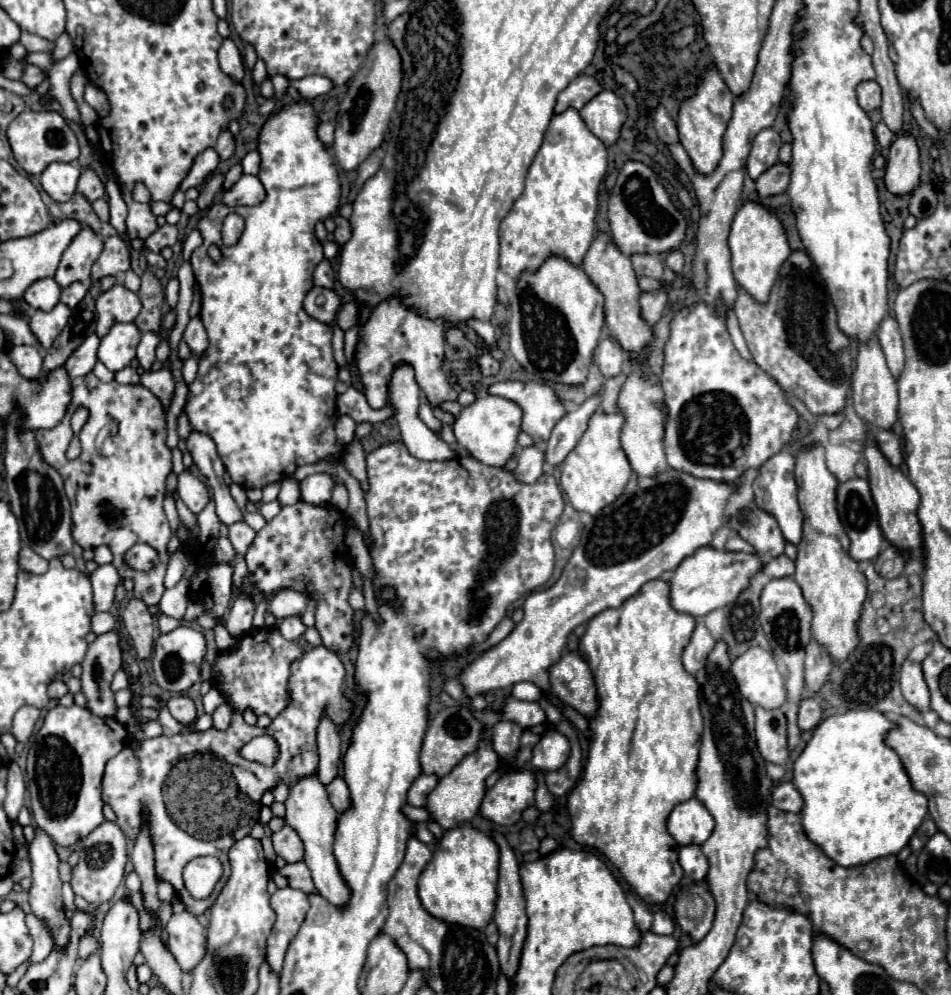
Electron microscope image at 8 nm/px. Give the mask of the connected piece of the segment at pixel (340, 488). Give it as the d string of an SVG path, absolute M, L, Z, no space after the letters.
M336 481L336 487L332 491L332 499L330 505L334 505L336 509L344 511L348 507L348 489L342 485L342 481Z

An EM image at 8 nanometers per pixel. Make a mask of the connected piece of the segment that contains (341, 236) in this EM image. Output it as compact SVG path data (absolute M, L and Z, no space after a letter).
M336 215L336 217L334 217L334 221L336 221L336 231L334 231L336 243L338 243L338 245L344 245L344 243L350 239L350 235L352 235L350 221L348 221L348 219L344 219L344 217L340 217L340 215Z

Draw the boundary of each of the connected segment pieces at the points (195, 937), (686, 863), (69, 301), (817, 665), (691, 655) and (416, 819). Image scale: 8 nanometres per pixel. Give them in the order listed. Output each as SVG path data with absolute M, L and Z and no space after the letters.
M188 911L174 913L166 925L168 947L182 971L192 971L206 953L206 931Z
M698 845L680 847L680 865L692 881L702 881L708 873L708 859Z
M76 281L62 289L62 303L66 303L70 309L74 309L84 299L86 293L88 293L88 289L80 281Z
M810 641L806 647L806 669L804 669L804 679L810 697L818 695L830 671L832 671L832 661L828 659L828 653L816 641Z
M698 623L690 643L684 649L682 661L688 673L698 673L700 669L704 669L704 661L708 661L708 653L714 649L716 641L714 637L708 633L708 629L704 627L704 623Z
M408 805L408 807L404 807L404 813L406 813L406 817L412 821L412 823L428 823L430 821L430 811L428 809L424 809L424 807L412 807L412 805Z

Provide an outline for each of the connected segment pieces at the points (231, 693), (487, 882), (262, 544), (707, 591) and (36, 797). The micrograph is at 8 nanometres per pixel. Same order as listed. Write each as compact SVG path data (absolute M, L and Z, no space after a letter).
M252 629L238 639L234 651L220 651L216 655L212 665L212 681L226 697L226 703L232 711L246 713L246 709L252 709L254 715L268 715L274 719L288 707L290 667L292 661L298 661L302 655L304 649L300 643L284 639L278 629Z
M460 825L448 829L440 843L436 845L432 861L420 875L418 897L424 909L444 923L484 929L494 915L496 883L498 883L498 845L490 835L484 835L482 831L470 825Z
M298 501L296 505L286 505L282 511L266 523L254 537L252 545L246 553L246 563L252 573L254 593L274 593L276 589L294 589L304 593L306 597L314 597L318 601L316 609L316 629L322 635L322 643L330 651L348 651L354 641L354 611L348 605L348 593L352 589L352 577L348 569L348 561L344 555L344 529L334 529L336 513L324 505L304 505Z
M702 547L692 557L686 557L674 571L674 577L670 579L672 607L676 611L690 613L692 617L700 617L718 607L732 605L732 601L738 599L738 595L750 585L750 579L762 571L762 567L764 561L756 553L748 555L714 547Z
M56 705L44 717L40 731L28 749L28 789L32 797L32 817L54 843L74 845L104 823L102 777L106 763L126 747L126 725L114 717L102 719L86 707Z

